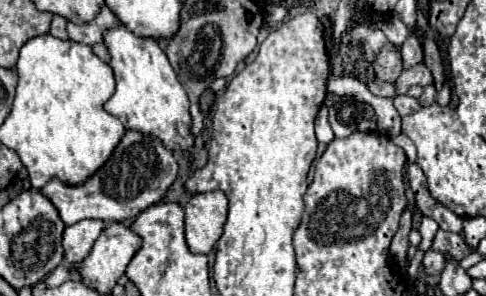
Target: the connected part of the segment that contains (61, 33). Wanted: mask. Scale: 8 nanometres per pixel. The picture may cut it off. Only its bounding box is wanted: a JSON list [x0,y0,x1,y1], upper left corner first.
[50,16,68,40]

